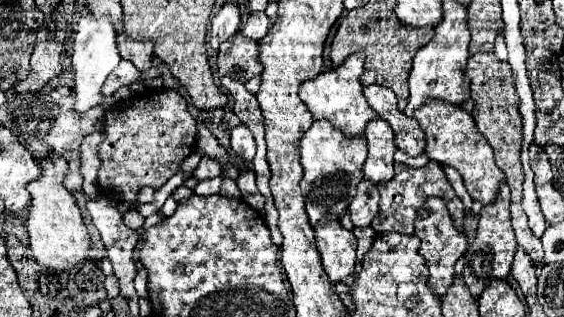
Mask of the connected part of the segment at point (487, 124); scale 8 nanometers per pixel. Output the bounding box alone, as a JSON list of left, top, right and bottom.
[468,53,544,263]

